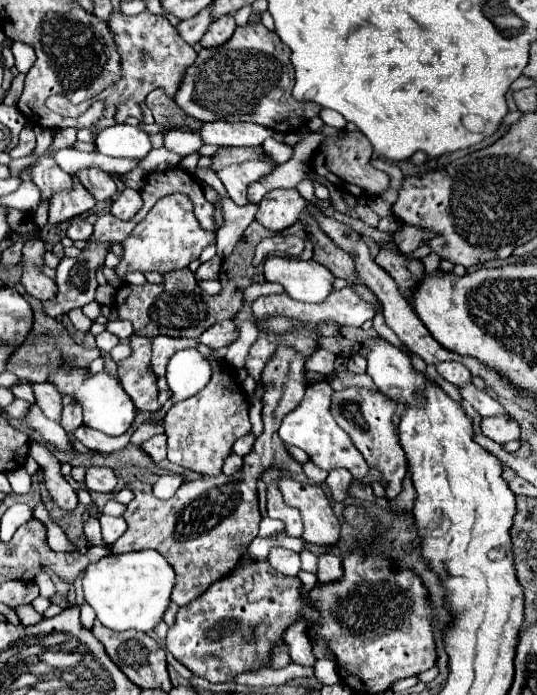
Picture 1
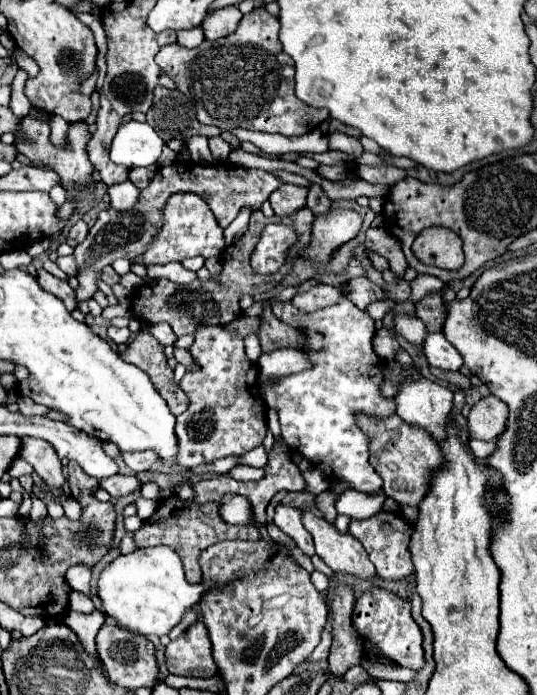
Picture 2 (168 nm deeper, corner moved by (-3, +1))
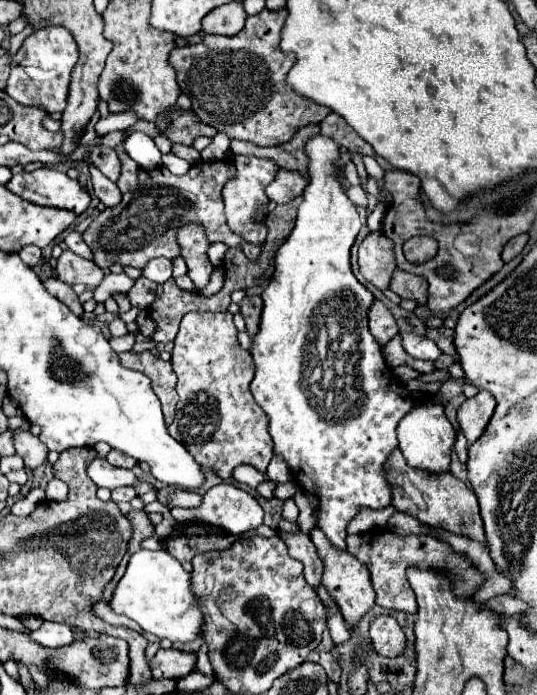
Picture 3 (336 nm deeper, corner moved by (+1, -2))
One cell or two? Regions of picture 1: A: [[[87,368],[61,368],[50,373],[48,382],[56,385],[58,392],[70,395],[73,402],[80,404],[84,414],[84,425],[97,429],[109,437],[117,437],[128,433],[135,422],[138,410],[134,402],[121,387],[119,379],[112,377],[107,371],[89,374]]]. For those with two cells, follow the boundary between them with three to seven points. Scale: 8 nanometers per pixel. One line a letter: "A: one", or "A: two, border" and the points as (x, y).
A: one

